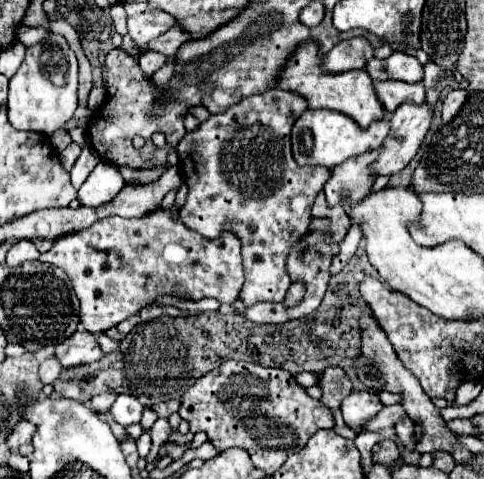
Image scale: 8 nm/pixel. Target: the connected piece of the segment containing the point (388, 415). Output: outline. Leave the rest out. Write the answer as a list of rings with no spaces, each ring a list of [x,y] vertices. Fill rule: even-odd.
[[[392,404],[392,406],[384,406],[376,418],[370,418],[368,420],[368,426],[364,426],[364,430],[370,430],[370,432],[378,432],[378,430],[384,430],[384,428],[390,428],[390,426],[396,426],[398,420],[402,420],[402,416],[406,414],[404,406],[402,404]]]

